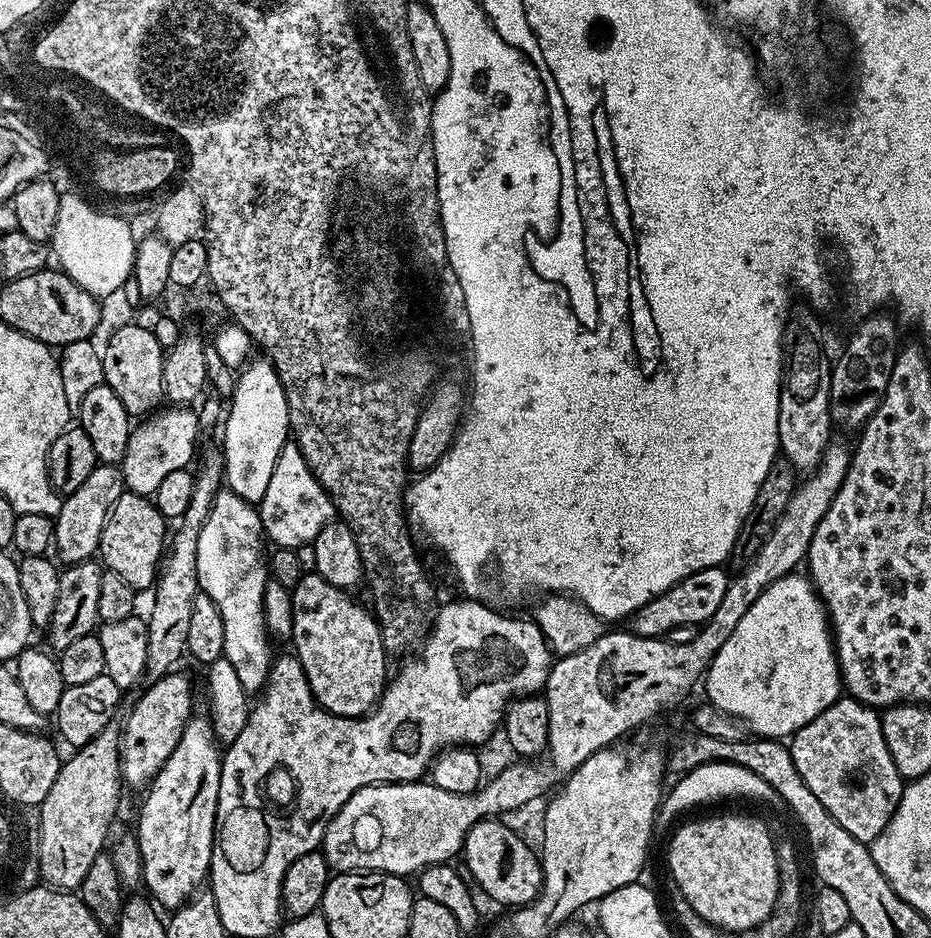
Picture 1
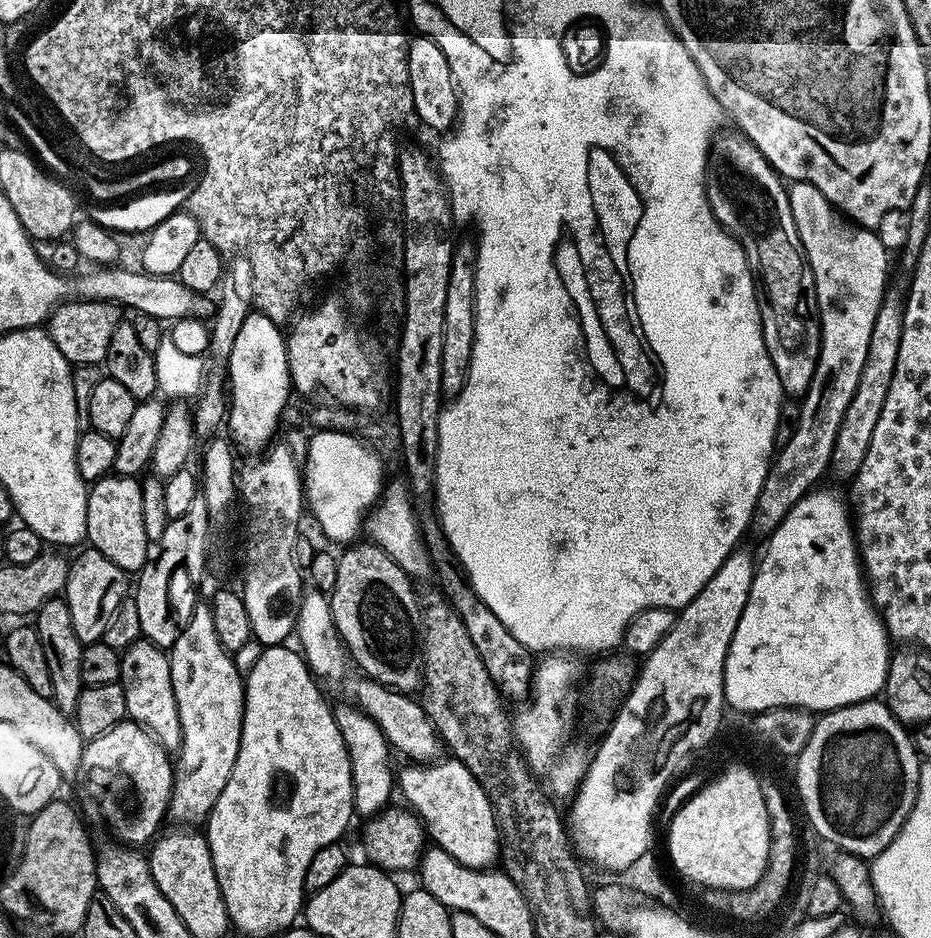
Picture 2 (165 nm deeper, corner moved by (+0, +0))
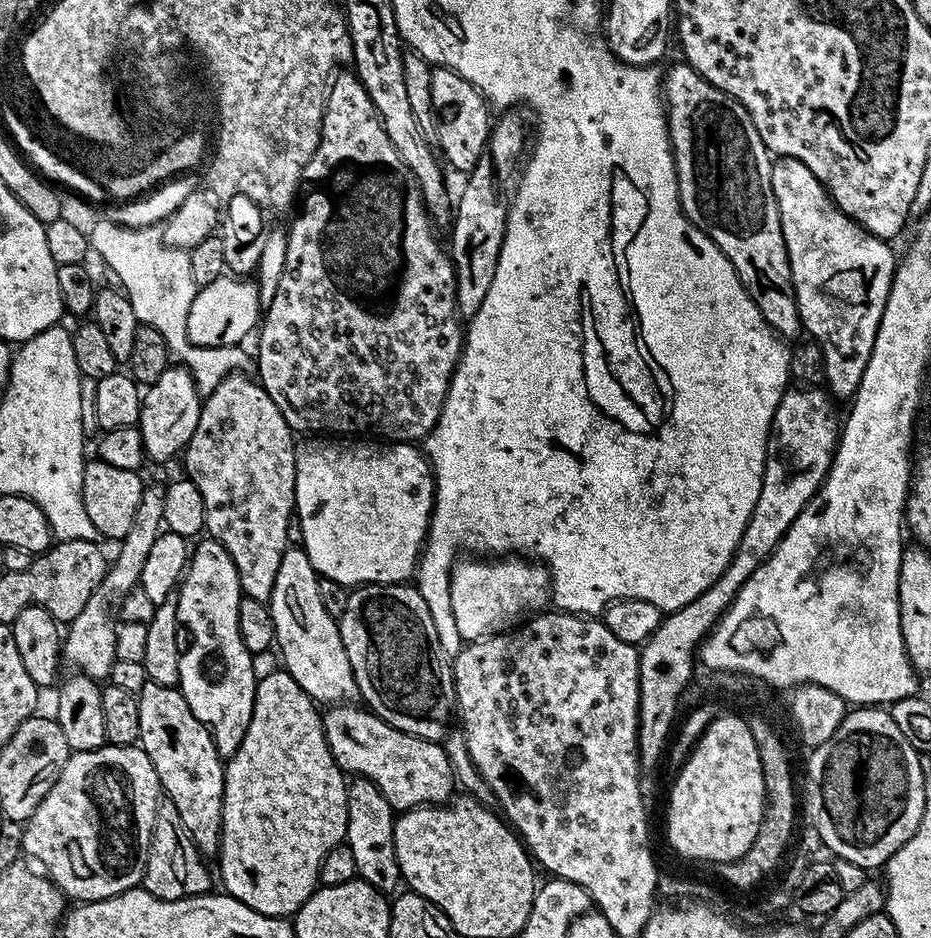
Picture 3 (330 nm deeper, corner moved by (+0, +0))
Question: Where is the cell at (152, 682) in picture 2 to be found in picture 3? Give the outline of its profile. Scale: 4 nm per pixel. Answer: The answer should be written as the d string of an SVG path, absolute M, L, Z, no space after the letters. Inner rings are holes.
M151 682L144 684L138 693L138 724L139 747L154 766L163 795L174 802L178 818L182 818L182 826L186 826L201 856L215 857L220 850L226 764L214 746L212 733L194 718L194 710L186 706L186 698L179 687Z

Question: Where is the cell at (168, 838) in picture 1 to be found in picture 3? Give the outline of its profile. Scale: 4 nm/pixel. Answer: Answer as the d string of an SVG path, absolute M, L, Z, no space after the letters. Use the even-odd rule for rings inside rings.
M204 538L200 542L197 548L195 546L191 549L187 569L178 584L178 595L175 597L179 623L186 629L187 635L188 632L192 635L192 645L189 648L187 645L180 653L178 687L186 698L186 706L194 710L194 718L198 718L198 722L205 724L212 733L212 741L220 757L230 758L238 750L238 746L242 746L242 738L250 726L257 678L252 669L253 653L242 646L242 634L238 632L238 606L242 595L238 570L230 554L226 554L217 540Z

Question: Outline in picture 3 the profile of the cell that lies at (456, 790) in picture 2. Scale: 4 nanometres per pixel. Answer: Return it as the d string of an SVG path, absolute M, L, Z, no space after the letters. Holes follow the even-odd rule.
M332 706L322 716L328 745L334 754L336 765L345 774L374 782L374 786L382 790L386 802L390 802L390 806L397 813L406 812L409 808L444 806L453 799L452 787L455 786L456 780L452 777L452 764L448 761L447 754L440 749L441 745L437 741L407 736L402 730L390 726L382 718L369 712L367 707L352 707L356 706Z

